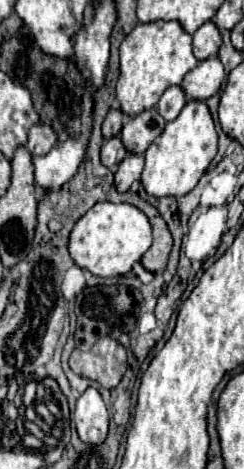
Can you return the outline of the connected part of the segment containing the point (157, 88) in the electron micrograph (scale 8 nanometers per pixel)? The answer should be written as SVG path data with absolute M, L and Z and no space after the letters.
M178 21L138 23L120 45L120 77L116 81L116 97L126 115L136 115L156 107L158 99L170 85L180 85L184 75L198 65L192 55L192 35Z

